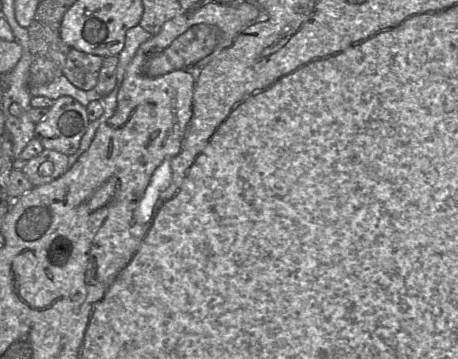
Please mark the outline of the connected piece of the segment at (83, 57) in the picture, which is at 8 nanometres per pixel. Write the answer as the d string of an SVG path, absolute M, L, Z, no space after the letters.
M71 48L63 74L75 87L88 91L96 87L103 61L101 56Z

